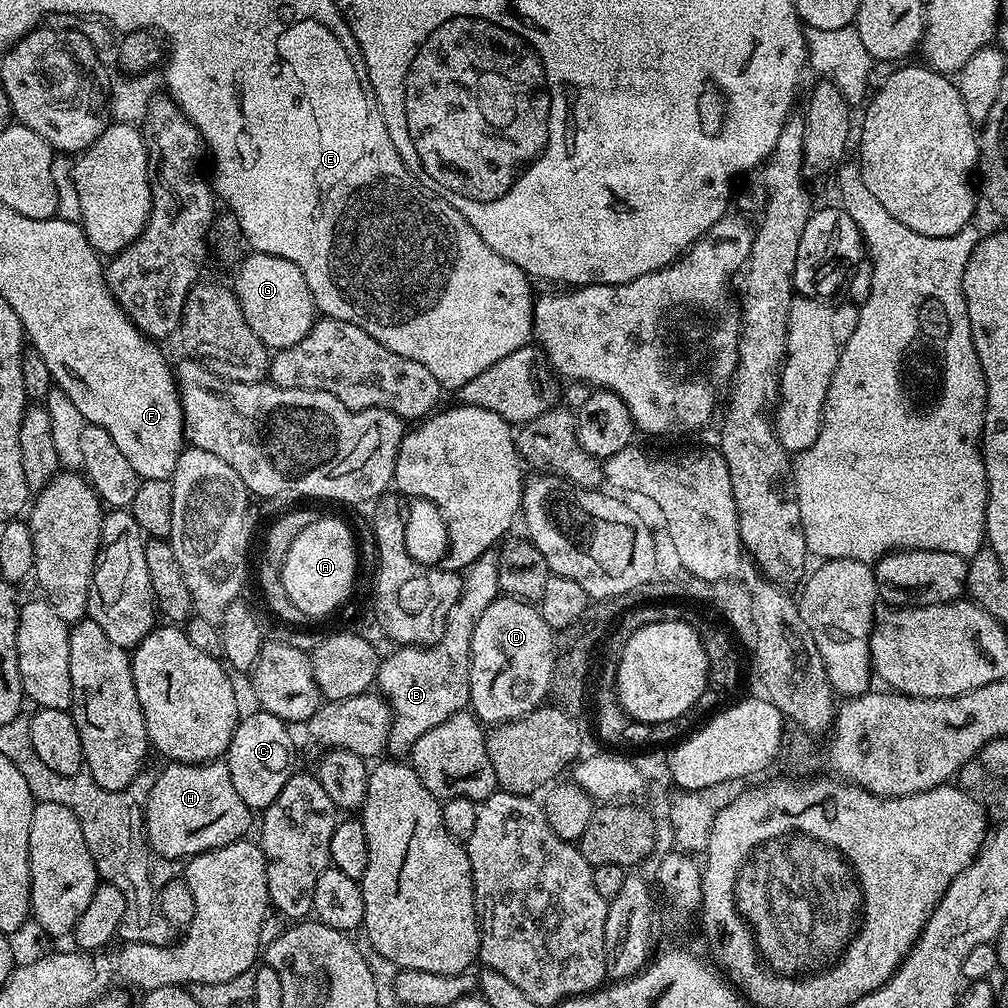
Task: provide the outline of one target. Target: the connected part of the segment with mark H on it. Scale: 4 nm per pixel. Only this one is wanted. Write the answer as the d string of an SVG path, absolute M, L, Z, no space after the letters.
M223 759L213 760L210 764L168 762L163 766L164 769L156 772L156 781L152 783L144 805L144 831L148 833L149 849L155 855L157 852L168 860L183 861L249 835L248 827L254 824L253 809L248 808L246 802L242 802L238 790L234 790L234 778L230 778L230 770Z

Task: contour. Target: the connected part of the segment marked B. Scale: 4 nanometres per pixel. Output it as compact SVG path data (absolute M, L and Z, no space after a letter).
M495 551L483 552L478 560L475 560L463 573L464 585L460 591L460 597L454 606L450 606L450 614L446 618L446 626L442 638L437 644L427 646L400 646L389 656L380 661L380 668L376 672L375 687L379 695L390 702L392 709L392 725L388 735L387 751L393 757L400 758L411 753L414 742L426 734L426 730L434 730L434 726L446 722L454 714L465 711L470 704L470 662L472 661L472 635L478 618L482 618L482 610L490 606L497 596L501 595L498 582L498 559Z

